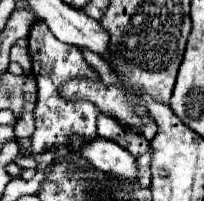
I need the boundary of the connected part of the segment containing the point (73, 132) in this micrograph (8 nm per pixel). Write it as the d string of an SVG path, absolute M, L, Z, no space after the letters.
M35 21L29 33L29 55L31 55L31 71L37 81L37 105L35 105L35 133L31 137L31 153L29 155L39 155L51 145L71 145L73 137L79 137L83 143L89 143L97 137L97 117L99 109L91 101L75 101L67 103L61 101L59 97L59 87L67 79L73 77L97 77L97 71L85 63L83 55L79 53L77 47L61 43L49 27L43 21Z

